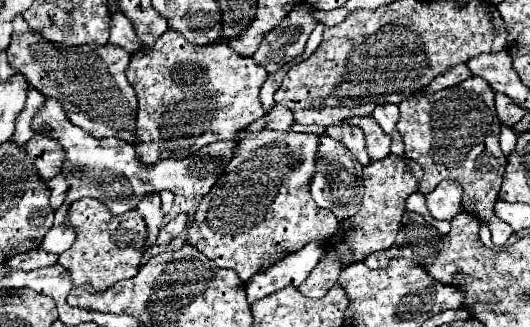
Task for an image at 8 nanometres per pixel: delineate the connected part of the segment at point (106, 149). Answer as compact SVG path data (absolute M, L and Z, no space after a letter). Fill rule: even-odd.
M48 97L44 101L42 109L34 115L32 129L38 131L38 133L44 133L48 129L48 137L56 139L60 143L60 147L66 151L66 163L62 163L60 173L64 173L66 181L70 183L68 195L66 195L62 207L56 209L54 227L46 233L44 243L42 243L44 251L56 253L56 255L60 255L62 251L72 247L74 229L70 229L70 225L68 225L68 209L76 199L94 197L94 199L102 201L114 215L120 215L120 213L126 213L126 211L134 209L136 203L144 195L160 191L160 189L170 189L174 195L184 195L184 197L202 197L218 181L218 175L222 175L224 165L230 161L230 155L236 147L236 139L214 141L214 143L204 145L202 151L198 151L198 153L194 153L194 155L190 155L182 161L166 159L166 161L160 161L152 167L144 167L136 159L134 147L130 143L118 143L114 139L102 141L102 139L92 137L90 133L86 133L80 127L72 125L68 121L64 109L60 107L60 103L52 97Z

